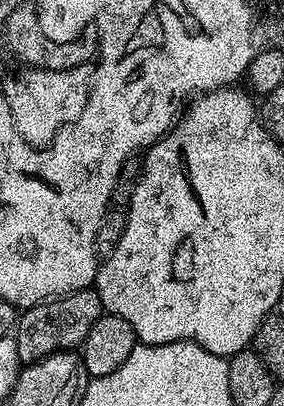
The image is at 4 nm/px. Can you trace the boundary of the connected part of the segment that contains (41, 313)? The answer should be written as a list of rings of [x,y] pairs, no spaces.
[[[97,289],[77,290],[75,294],[63,294],[61,298],[51,298],[21,311],[16,322],[16,337],[20,360],[24,364],[39,362],[57,350],[74,350],[81,347],[82,341],[92,332],[92,324],[102,317],[102,301]]]

